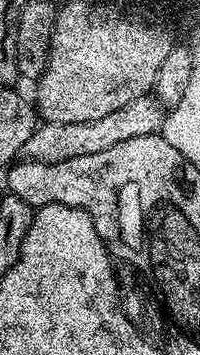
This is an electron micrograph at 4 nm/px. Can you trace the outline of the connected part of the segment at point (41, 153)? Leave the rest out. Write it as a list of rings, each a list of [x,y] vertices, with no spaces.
[[[146,96],[139,100],[131,100],[131,104],[123,104],[111,116],[103,116],[103,120],[87,120],[79,124],[55,124],[41,122],[31,132],[27,144],[23,144],[21,154],[30,162],[55,164],[59,160],[71,160],[75,156],[91,156],[94,152],[104,152],[107,148],[115,148],[115,144],[123,144],[123,140],[135,140],[135,136],[156,134],[161,129],[163,107],[156,97]]]

